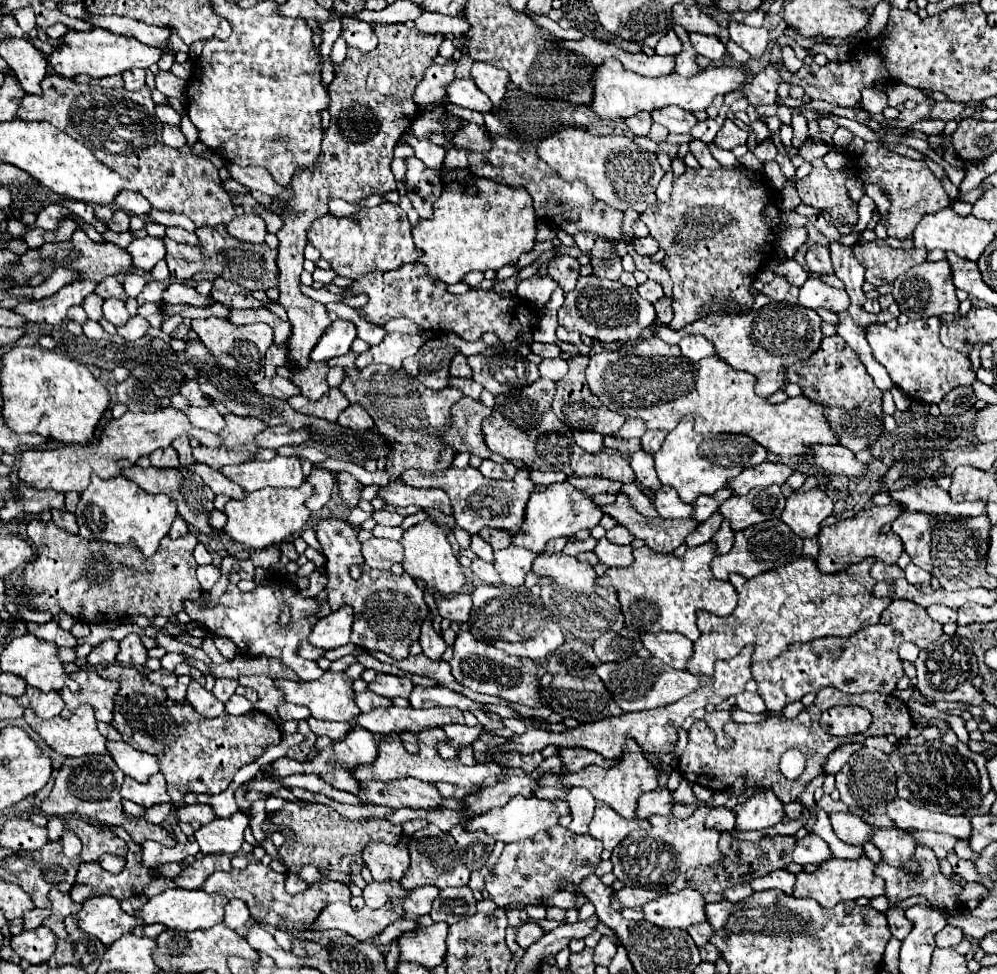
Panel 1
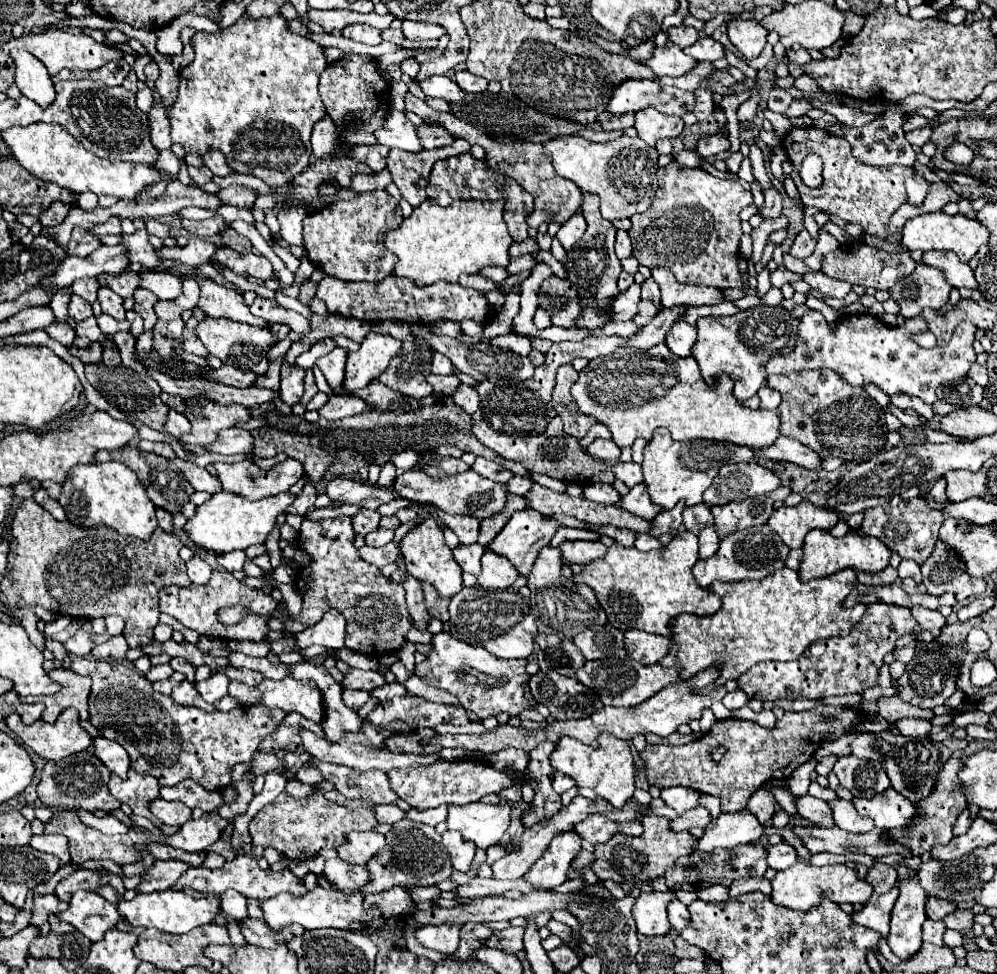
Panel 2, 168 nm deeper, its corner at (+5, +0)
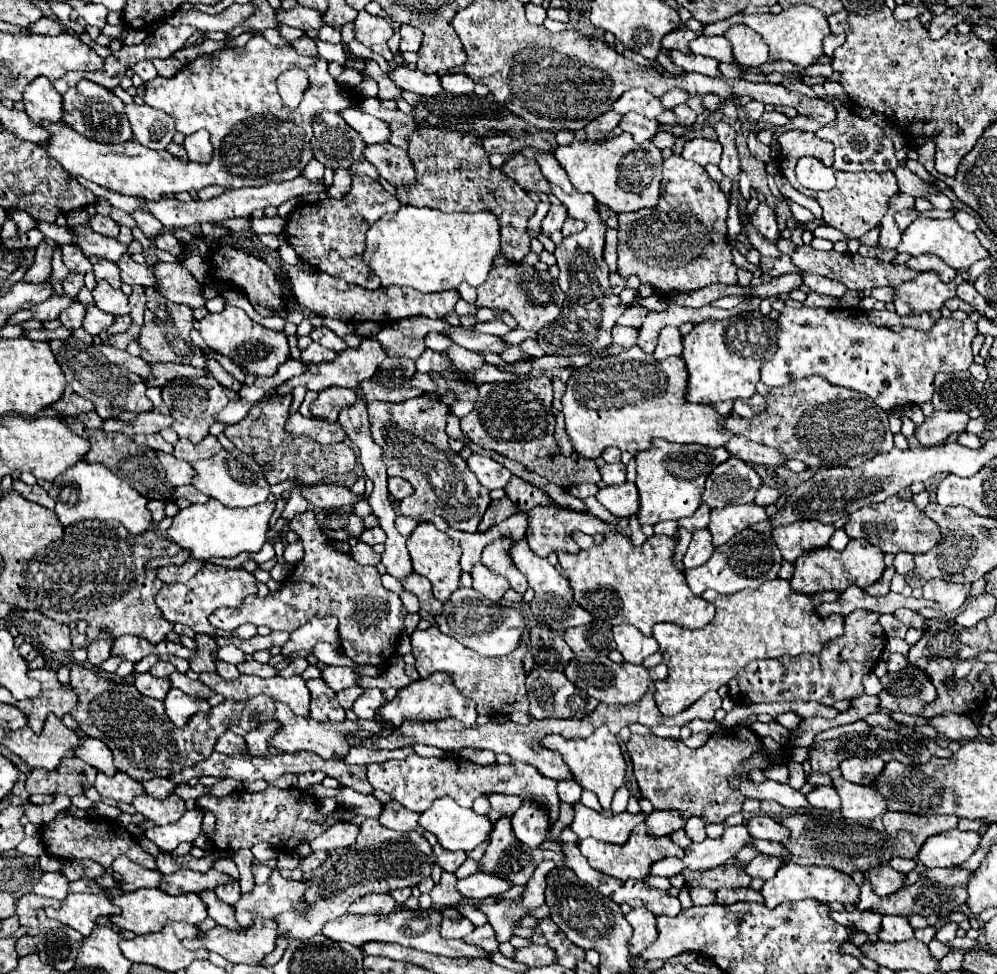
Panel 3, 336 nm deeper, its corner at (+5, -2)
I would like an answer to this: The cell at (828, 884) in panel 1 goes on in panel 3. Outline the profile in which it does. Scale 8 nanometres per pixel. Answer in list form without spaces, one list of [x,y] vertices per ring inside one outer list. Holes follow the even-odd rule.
[[[784,864],[774,878],[766,880],[762,886],[764,904],[768,908],[776,908],[782,902],[796,902],[796,900],[820,900],[820,902],[840,902],[840,904],[858,904],[860,888],[852,880],[852,876],[842,876],[842,872],[834,872],[834,868],[802,868],[796,864]]]

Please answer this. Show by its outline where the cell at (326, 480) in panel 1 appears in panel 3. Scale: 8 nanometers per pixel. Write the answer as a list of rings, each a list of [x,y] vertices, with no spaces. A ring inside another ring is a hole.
[[[292,490],[290,492],[290,500],[288,500],[288,504],[286,504],[284,512],[282,512],[282,518],[284,520],[292,520],[294,516],[304,514],[306,510],[308,510],[308,500],[302,496],[300,490]]]

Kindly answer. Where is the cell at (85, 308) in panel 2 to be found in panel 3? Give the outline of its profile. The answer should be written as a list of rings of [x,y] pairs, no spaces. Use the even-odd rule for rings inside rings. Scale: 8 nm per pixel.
[[[74,300],[74,304],[70,304],[70,308],[62,310],[60,322],[62,322],[68,330],[76,330],[76,328],[82,326],[84,316],[86,316],[86,308],[84,308],[78,300]]]

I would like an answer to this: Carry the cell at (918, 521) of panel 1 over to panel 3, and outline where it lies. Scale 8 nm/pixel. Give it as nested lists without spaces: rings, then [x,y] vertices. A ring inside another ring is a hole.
[[[892,496],[880,504],[868,504],[866,508],[852,512],[844,530],[850,538],[864,538],[870,544],[878,546],[882,552],[910,552],[914,556],[928,552],[942,538],[940,528],[934,524],[934,520],[930,520],[912,500],[900,500],[898,496]]]

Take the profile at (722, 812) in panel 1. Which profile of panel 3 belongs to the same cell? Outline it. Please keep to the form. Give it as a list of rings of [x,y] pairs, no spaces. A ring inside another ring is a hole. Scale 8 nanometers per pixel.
[[[654,810],[646,818],[646,826],[652,836],[666,836],[666,834],[672,834],[674,830],[684,828],[686,820],[682,820],[682,816],[678,816],[678,812]]]

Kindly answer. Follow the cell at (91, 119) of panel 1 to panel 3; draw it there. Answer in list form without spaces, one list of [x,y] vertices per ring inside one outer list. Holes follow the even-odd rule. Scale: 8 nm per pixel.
[[[82,78],[74,88],[70,88],[64,94],[62,108],[64,108],[62,122],[66,126],[70,126],[74,132],[86,136],[88,140],[98,140],[104,144],[128,144],[134,138],[130,122],[126,120],[126,114],[122,112],[124,102],[112,90],[100,86],[92,80]]]

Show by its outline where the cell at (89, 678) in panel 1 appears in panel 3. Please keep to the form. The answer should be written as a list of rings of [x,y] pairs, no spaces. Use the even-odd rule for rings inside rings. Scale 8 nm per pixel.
[[[50,668],[30,670],[30,678],[36,678],[42,682],[42,694],[32,700],[20,700],[16,702],[16,706],[30,716],[28,726],[34,732],[40,732],[50,712],[56,714],[58,718],[70,714],[78,702],[78,696],[70,684],[60,684],[56,678],[56,672]]]

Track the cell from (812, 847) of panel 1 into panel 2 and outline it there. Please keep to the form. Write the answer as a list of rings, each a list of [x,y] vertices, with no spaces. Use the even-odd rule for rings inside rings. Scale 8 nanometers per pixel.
[[[780,842],[776,846],[768,846],[766,848],[766,862],[776,872],[786,870],[792,864],[796,864],[796,850],[790,844],[786,844],[786,842]]]

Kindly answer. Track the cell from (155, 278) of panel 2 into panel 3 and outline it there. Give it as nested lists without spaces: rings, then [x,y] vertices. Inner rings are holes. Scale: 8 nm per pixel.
[[[122,256],[118,262],[118,268],[122,272],[124,284],[130,286],[144,286],[144,288],[154,288],[158,290],[158,282],[154,280],[154,272],[146,264],[136,264],[130,256]]]

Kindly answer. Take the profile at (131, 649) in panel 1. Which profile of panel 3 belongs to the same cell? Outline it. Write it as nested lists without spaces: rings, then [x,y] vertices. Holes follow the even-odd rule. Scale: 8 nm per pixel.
[[[104,636],[96,642],[90,642],[88,644],[88,662],[94,666],[100,666],[102,662],[106,662],[112,656],[112,646],[114,646],[112,636]]]

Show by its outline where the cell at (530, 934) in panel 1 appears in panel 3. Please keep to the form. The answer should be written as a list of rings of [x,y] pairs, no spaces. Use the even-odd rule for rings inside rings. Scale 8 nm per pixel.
[[[484,924],[484,926],[474,928],[474,932],[464,938],[464,942],[468,942],[468,944],[478,944],[478,946],[482,946],[482,948],[488,950],[488,952],[498,952],[498,948],[500,948],[500,942],[496,940],[494,928],[492,928],[490,924]]]

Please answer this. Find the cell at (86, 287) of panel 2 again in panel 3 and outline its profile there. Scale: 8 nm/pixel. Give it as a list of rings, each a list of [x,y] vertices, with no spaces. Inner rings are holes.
[[[70,272],[66,278],[64,278],[64,290],[70,298],[76,298],[78,292],[84,288],[84,274],[80,272]]]

